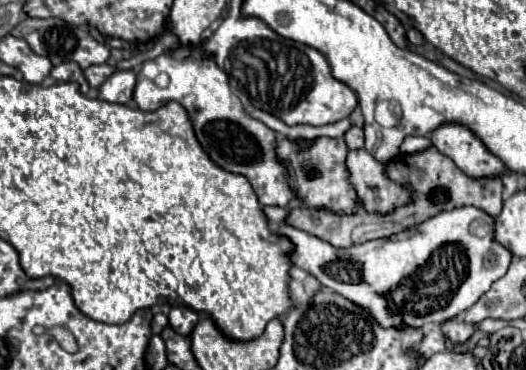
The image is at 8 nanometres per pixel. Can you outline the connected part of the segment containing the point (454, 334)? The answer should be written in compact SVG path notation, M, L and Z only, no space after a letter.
M452 319L452 321L444 323L444 325L440 325L440 329L444 331L444 335L446 335L454 345L464 345L464 343L472 337L472 333L476 331L474 325L468 325L468 323L460 321L460 319Z

